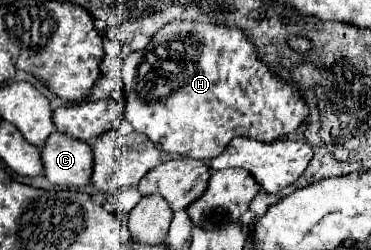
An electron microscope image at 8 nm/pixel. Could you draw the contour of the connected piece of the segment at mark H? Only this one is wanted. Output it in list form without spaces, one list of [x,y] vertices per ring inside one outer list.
[[[172,22],[166,24],[158,34],[154,34],[152,42],[138,52],[132,52],[122,66],[122,82],[124,82],[124,116],[126,120],[134,126],[136,132],[146,134],[160,150],[170,152],[170,154],[180,154],[180,156],[190,156],[196,160],[210,160],[214,156],[218,156],[228,142],[234,136],[248,136],[254,140],[262,140],[262,142],[272,142],[278,140],[280,136],[296,130],[308,116],[308,108],[304,104],[304,100],[300,98],[300,94],[296,92],[294,86],[282,82],[282,78],[278,74],[274,74],[266,64],[262,64],[252,48],[252,44],[246,40],[246,36],[242,34],[242,30],[238,28],[226,28],[226,26],[214,26],[214,24],[200,24],[200,22]]]

